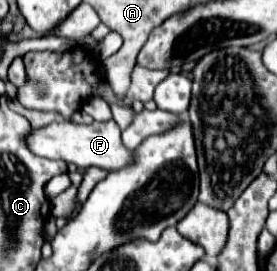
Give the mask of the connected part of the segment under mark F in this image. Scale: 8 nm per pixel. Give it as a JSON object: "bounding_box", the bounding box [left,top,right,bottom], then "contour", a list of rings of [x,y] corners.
{"bounding_box":[28,120,134,172],"contour":[[[58,120],[58,122],[48,124],[48,128],[44,126],[40,130],[34,130],[28,136],[28,148],[34,154],[44,156],[44,158],[56,158],[56,160],[72,162],[72,164],[82,166],[82,168],[96,166],[96,168],[102,168],[102,170],[108,170],[108,172],[122,170],[122,168],[126,168],[134,162],[134,152],[128,150],[122,144],[120,128],[114,120],[92,122],[88,126],[74,124],[74,122],[68,122],[68,120]]]}

